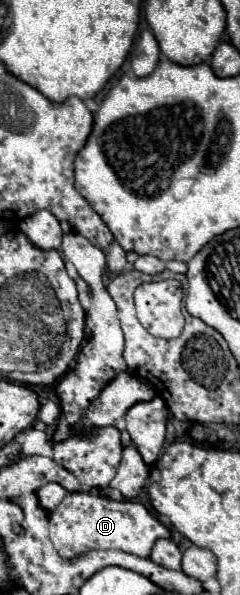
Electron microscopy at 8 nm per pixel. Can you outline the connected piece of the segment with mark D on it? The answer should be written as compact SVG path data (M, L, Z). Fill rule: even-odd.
M86 490L68 492L68 496L62 500L62 504L50 514L50 540L62 558L72 558L72 556L92 550L92 548L118 548L118 550L124 550L124 552L130 552L136 556L148 556L158 538L170 537L171 533L168 528L164 524L160 524L140 502L110 500L96 492L86 492Z

